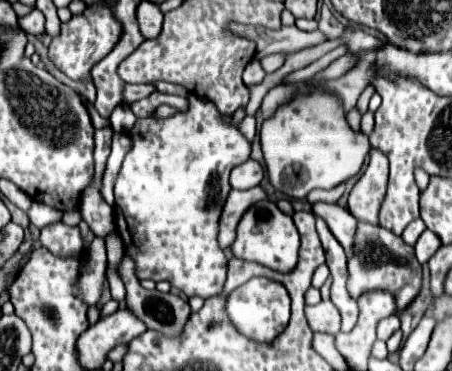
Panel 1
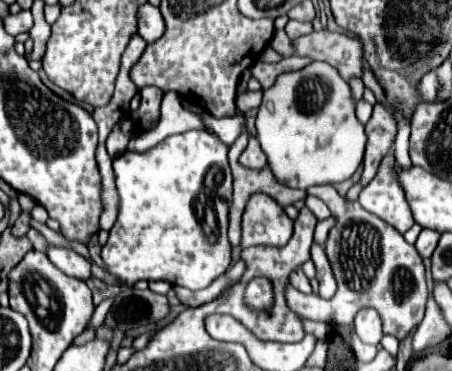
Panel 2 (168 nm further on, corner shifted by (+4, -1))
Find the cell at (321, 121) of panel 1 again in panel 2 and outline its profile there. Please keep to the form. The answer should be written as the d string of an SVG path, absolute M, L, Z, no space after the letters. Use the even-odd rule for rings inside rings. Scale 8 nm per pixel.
M314 61L300 71L282 73L276 83L264 91L262 105L256 117L258 141L262 151L268 155L268 165L276 179L294 189L306 189L312 185L326 185L326 183L340 183L354 175L360 167L364 157L366 133L364 125L356 117L356 101L352 97L350 85L338 75L338 71L328 65Z

